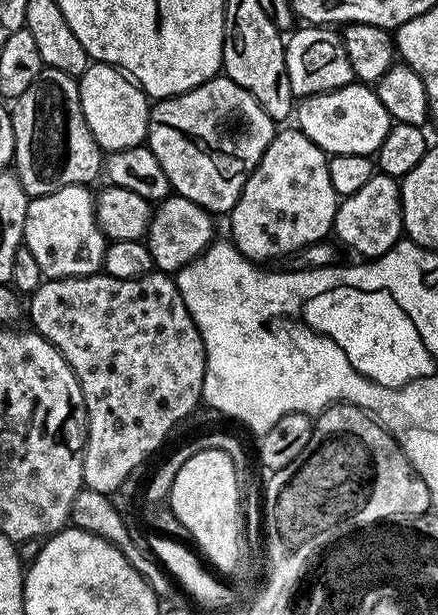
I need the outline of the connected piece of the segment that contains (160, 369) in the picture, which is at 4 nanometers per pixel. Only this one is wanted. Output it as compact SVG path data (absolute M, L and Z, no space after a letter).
M160 271L146 273L138 281L133 279L113 279L106 275L94 277L52 277L44 280L42 285L36 287L34 293L29 297L29 321L33 324L34 332L39 333L69 363L73 375L83 392L85 407L87 408L87 446L83 449L83 483L84 486L93 491L101 491L110 495L121 486L127 475L140 468L142 461L150 453L159 449L159 444L171 433L171 428L178 421L183 421L195 409L195 404L200 404L203 396L203 380L207 370L205 359L205 347L201 343L201 335L181 299L179 290L176 289L174 280L168 274Z

